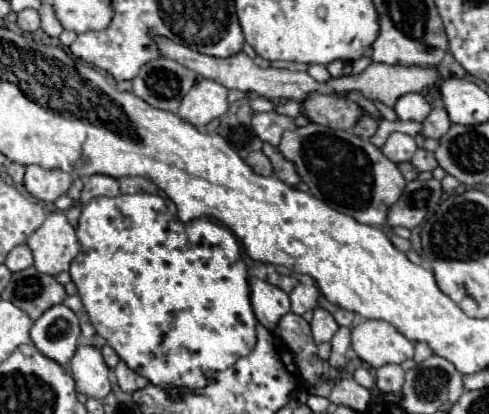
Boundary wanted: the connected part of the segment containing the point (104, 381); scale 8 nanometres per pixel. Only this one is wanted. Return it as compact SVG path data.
M86 344L86 346L78 346L74 358L70 360L70 372L76 380L76 390L92 396L92 398L106 398L110 392L110 380L108 380L108 372L110 368L106 366L102 354L98 348Z

